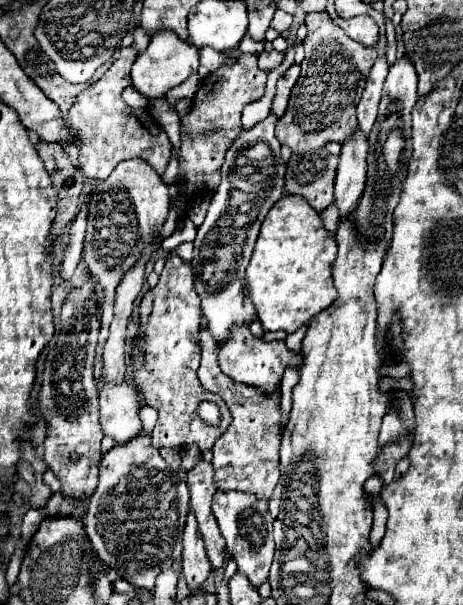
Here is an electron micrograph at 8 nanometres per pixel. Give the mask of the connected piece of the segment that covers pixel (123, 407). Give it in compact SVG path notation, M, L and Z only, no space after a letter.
M108 383L100 389L100 425L116 443L130 441L142 431L138 411L138 389L132 383Z

